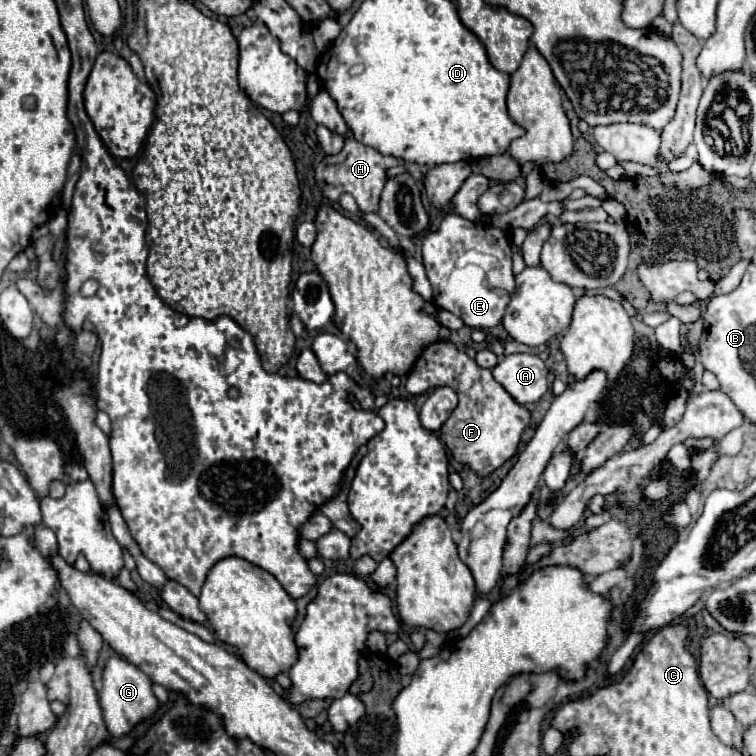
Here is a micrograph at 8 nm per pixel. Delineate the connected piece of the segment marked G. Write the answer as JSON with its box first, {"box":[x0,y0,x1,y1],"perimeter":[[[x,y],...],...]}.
{"box":[100,655,158,737],"perimeter":[[[112,655],[106,661],[106,667],[102,671],[102,689],[100,689],[100,707],[104,707],[104,723],[112,737],[126,735],[136,723],[150,717],[156,707],[158,699],[152,693],[152,681],[150,677],[132,665],[130,661],[122,659],[120,655]]]}

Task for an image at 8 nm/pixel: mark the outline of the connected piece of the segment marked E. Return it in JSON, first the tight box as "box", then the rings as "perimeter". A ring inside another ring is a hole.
{"box":[422,213,514,329],"perimeter":[[[450,213],[442,219],[438,231],[428,233],[424,237],[422,255],[424,255],[426,275],[428,275],[428,279],[434,287],[434,299],[432,299],[434,305],[438,301],[440,309],[446,309],[446,311],[454,313],[456,317],[460,317],[464,321],[464,325],[468,325],[472,329],[492,329],[502,321],[504,309],[510,303],[510,289],[514,289],[510,233],[506,233],[502,229],[496,229],[492,225],[466,221],[464,217],[460,217],[456,213]],[[468,249],[476,249],[480,253],[490,253],[490,255],[498,257],[502,267],[486,273],[484,283],[472,283],[466,277],[454,275],[456,259],[462,253],[466,253]],[[496,289],[506,289],[508,293],[496,293]]]}

